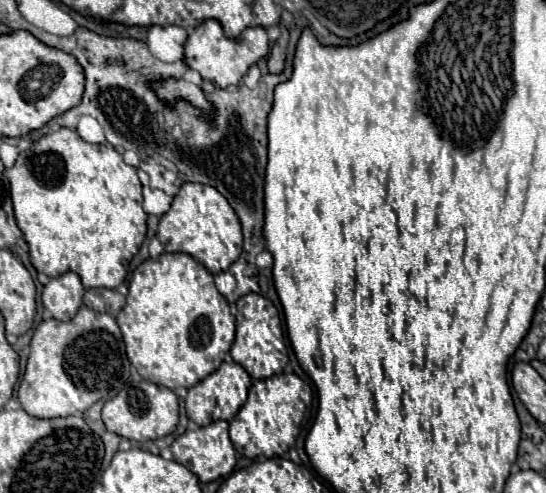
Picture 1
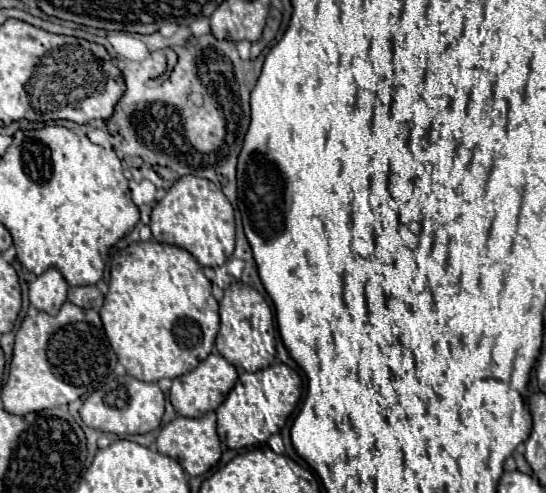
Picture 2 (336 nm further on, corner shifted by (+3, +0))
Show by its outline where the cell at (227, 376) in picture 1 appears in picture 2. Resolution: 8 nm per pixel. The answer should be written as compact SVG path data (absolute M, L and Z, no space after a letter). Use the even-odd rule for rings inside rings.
M210 354L204 362L200 362L200 366L196 366L196 370L172 380L170 402L178 414L188 418L200 418L206 412L214 412L224 402L224 398L228 396L236 380L238 380L236 368L228 360L224 360L220 354Z

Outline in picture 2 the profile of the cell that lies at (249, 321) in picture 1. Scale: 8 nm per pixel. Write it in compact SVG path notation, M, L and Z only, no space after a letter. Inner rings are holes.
M234 282L224 292L220 302L220 330L216 338L218 352L236 368L244 368L246 372L256 372L268 368L274 362L274 320L272 310L262 294L258 294L252 286Z

